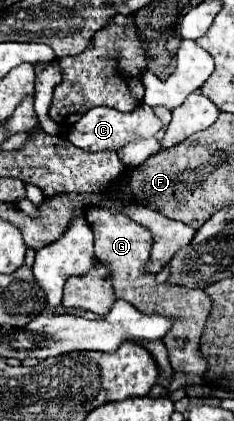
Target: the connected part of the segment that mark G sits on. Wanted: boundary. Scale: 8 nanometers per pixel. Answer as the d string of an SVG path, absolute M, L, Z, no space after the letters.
M88 207L86 209L86 221L94 231L94 243L96 243L96 257L110 267L112 287L118 299L130 301L130 305L138 307L146 315L174 315L176 323L174 329L170 329L162 343L168 349L168 361L174 371L180 371L186 375L188 385L204 385L206 377L206 359L198 355L198 343L200 333L204 329L204 323L208 319L212 301L208 295L200 289L186 289L186 287L174 287L174 285L156 285L154 277L150 273L144 273L142 267L146 265L152 249L152 235L138 223L126 219L122 213L114 213L110 209L98 209Z

